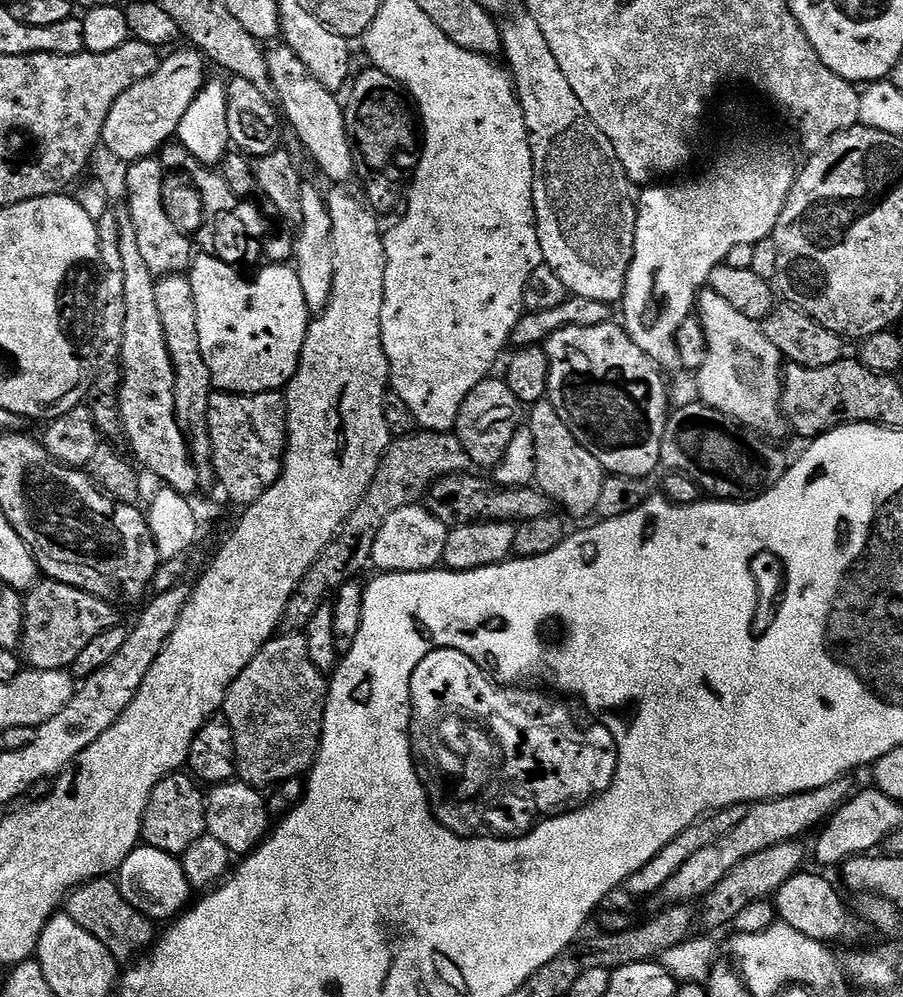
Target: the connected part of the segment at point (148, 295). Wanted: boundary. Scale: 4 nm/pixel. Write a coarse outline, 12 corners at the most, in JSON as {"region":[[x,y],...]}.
{"region":[[120,216],[126,290],[119,390],[135,463],[200,488],[176,417],[157,277]]}

